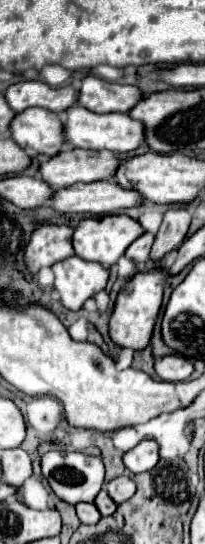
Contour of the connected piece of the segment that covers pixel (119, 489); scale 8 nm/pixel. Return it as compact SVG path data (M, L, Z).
M120 476L120 478L106 482L104 490L116 500L116 504L122 504L136 492L136 484L128 476Z

